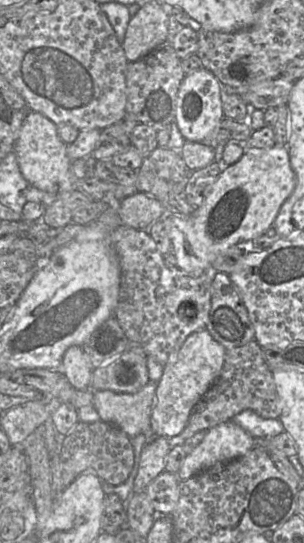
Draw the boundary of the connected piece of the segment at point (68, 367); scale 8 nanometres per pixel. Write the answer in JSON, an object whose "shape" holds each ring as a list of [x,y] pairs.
{"shape":[[[73,345],[65,351],[61,366],[57,371],[61,372],[75,389],[85,390],[91,387],[93,369],[94,367],[83,348]]]}

